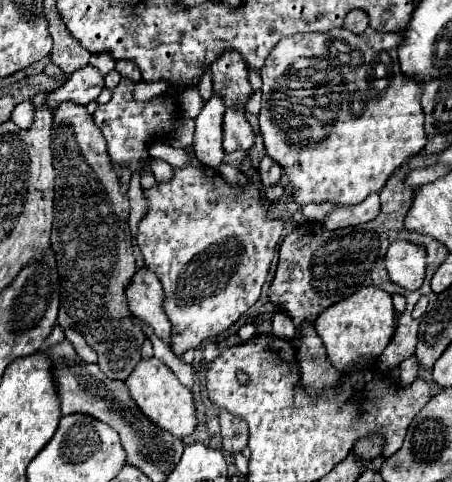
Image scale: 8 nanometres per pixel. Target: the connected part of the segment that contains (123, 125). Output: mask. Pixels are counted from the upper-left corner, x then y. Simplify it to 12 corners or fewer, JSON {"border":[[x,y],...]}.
{"border":[[127,77],[93,119],[111,161],[141,173],[149,145],[171,137],[179,103],[157,95],[133,99]]}

